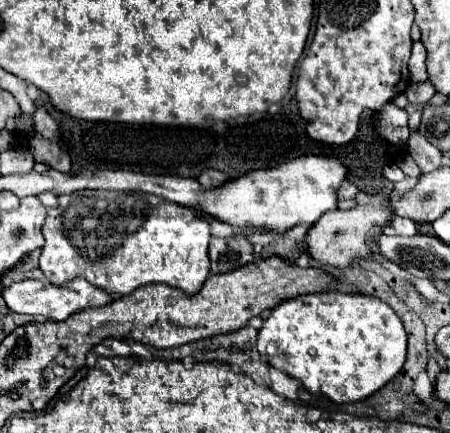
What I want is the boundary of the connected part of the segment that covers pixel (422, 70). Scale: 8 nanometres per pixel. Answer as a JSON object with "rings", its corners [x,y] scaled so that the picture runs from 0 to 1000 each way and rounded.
{"rings":[[[936,97],[918,102],[913,134],[909,134],[909,166],[918,189],[944,189],[949,185],[949,157],[944,157],[944,111]]]}

